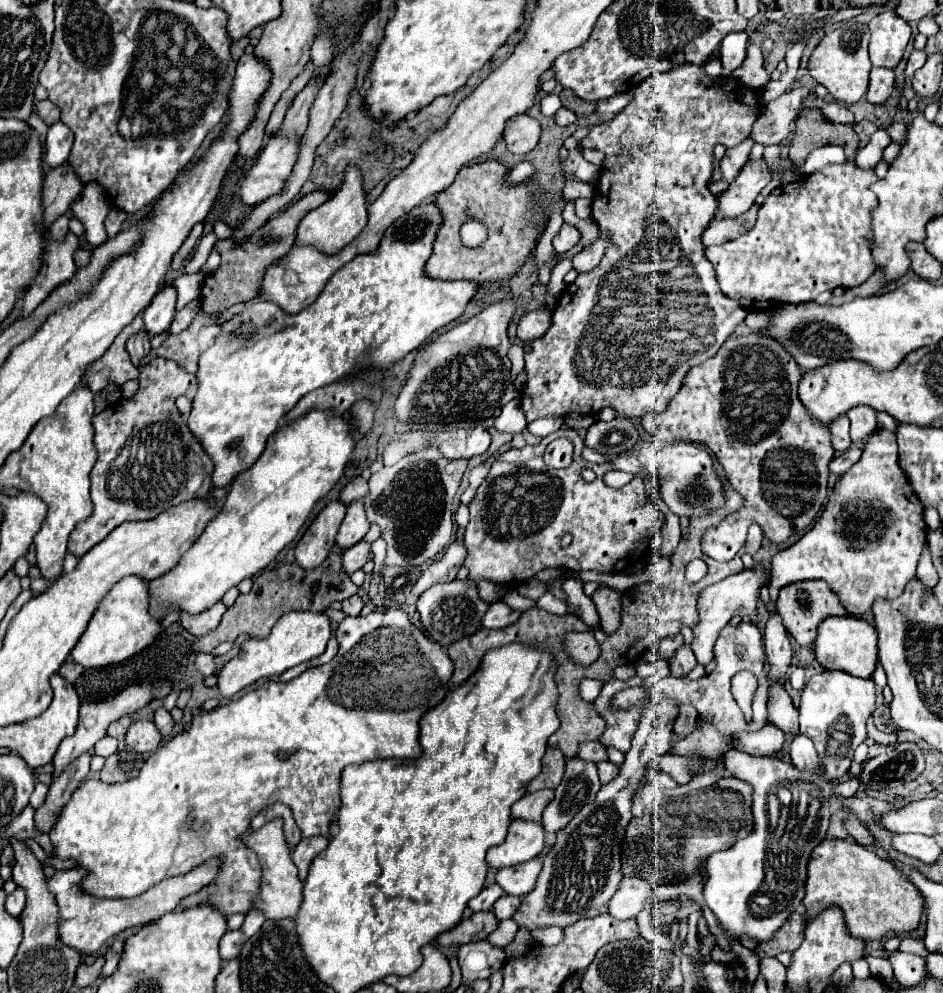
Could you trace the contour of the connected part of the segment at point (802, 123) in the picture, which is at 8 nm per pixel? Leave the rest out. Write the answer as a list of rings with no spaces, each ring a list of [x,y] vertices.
[[[808,109],[800,119],[796,121],[796,129],[792,133],[790,141],[790,161],[794,165],[802,165],[808,157],[808,153],[816,147],[824,145],[840,145],[846,151],[846,159],[854,161],[860,139],[852,125],[838,125],[826,121],[820,111]]]

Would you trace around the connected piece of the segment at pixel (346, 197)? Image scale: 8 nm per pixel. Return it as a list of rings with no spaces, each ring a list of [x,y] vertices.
[[[348,167],[344,175],[344,183],[334,191],[334,195],[300,221],[296,245],[314,245],[320,253],[334,255],[360,235],[360,231],[366,227],[366,221],[368,221],[368,213],[366,213],[366,199],[362,191],[362,175],[356,167]]]

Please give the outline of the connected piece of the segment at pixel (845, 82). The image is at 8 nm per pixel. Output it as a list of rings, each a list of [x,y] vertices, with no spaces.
[[[850,19],[840,23],[834,31],[826,33],[820,45],[814,49],[808,61],[808,71],[820,85],[828,89],[834,101],[852,105],[866,95],[868,73],[872,69],[872,63],[868,59],[868,41],[870,41],[868,27],[864,23],[856,23],[854,19]]]

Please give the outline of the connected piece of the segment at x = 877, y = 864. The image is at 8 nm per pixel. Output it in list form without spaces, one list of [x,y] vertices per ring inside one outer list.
[[[826,839],[814,849],[810,859],[804,899],[806,915],[816,917],[828,905],[838,905],[842,909],[852,937],[882,941],[890,931],[910,933],[918,927],[924,911],[924,897],[902,871],[898,871],[890,861],[880,859],[874,851],[852,841]]]

